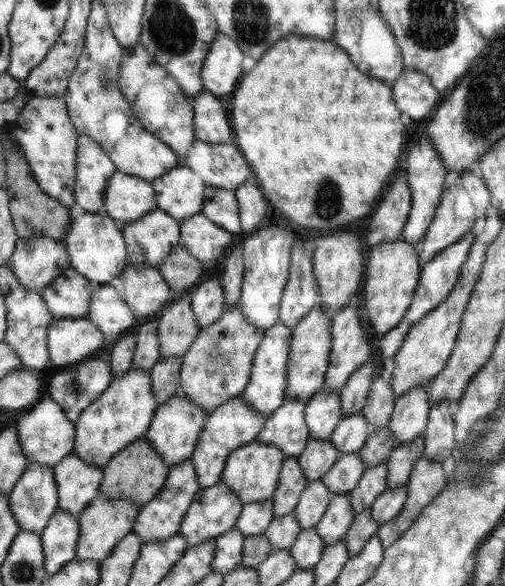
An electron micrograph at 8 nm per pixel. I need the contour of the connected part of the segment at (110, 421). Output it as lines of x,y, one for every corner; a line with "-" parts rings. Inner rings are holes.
129,368
123,377
112,380
97,401
81,412
74,424
76,435
72,452
87,464
104,468
120,450
144,436
158,406
151,390
150,372

